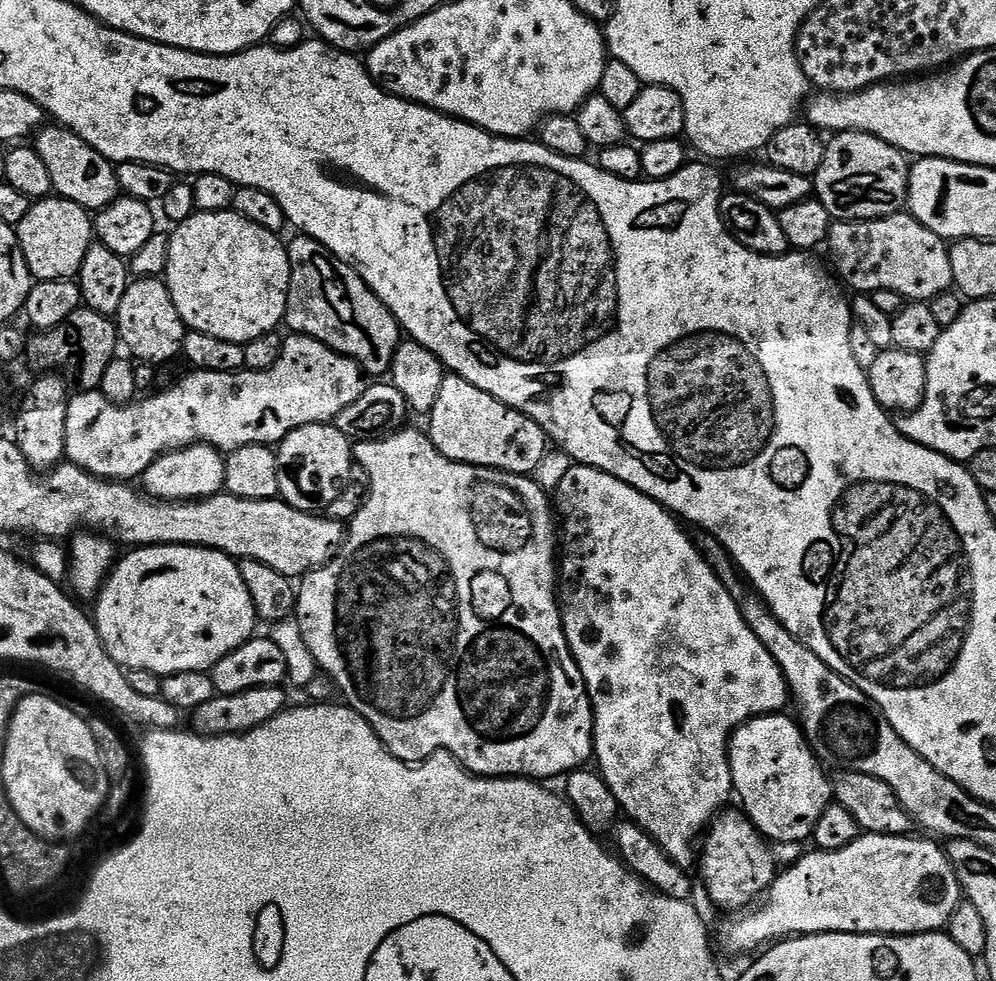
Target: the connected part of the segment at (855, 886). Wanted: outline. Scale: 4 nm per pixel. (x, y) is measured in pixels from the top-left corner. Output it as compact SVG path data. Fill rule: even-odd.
M861 834L857 836L854 842L850 842L850 846L842 846L842 850L834 850L833 852L812 850L809 856L806 856L806 854L801 855L799 859L789 867L792 868L789 872L781 871L779 875L777 875L776 880L768 887L768 891L764 893L762 899L755 907L751 910L744 910L739 914L732 914L724 918L728 920L724 920L720 924L721 946L724 947L730 955L740 956L743 952L752 952L751 954L759 953L765 946L771 946L779 941L787 940L793 934L796 936L817 936L820 932L863 932L874 936L920 936L923 932L939 932L947 929L950 918L956 912L956 907L962 903L962 889L956 877L956 871L952 869L952 864L948 861L947 851L945 851L943 847L939 848L939 846L936 845L939 843L937 843L935 839L924 839L928 840L919 840L916 834L909 834L907 836Z

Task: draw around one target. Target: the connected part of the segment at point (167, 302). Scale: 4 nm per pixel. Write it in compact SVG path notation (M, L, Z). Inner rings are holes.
M136 278L131 281L122 297L122 306L118 306L114 317L118 340L133 352L137 361L161 366L167 360L179 357L184 350L186 325L174 306L167 283L160 278Z

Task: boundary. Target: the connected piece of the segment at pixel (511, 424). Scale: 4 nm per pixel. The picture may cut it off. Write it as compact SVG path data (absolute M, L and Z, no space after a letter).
M455 374L445 375L442 391L438 393L438 402L434 402L429 420L432 421L426 432L432 445L443 456L459 464L532 474L550 448L544 431L529 416L498 402L498 398L478 390L478 386Z

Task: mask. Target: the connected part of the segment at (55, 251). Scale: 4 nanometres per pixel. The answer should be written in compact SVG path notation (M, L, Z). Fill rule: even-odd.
M55 194L35 201L15 229L26 266L37 281L79 277L82 258L94 243L94 220L88 209Z

